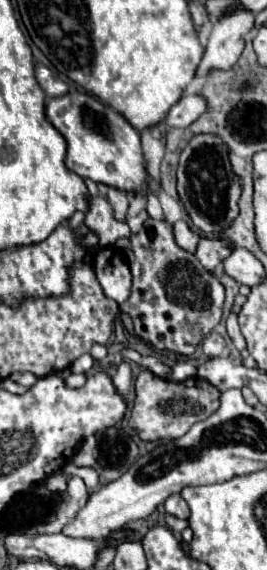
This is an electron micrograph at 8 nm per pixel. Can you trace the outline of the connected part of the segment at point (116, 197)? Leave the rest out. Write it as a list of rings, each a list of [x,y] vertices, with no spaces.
[[[99,183],[99,193],[113,205],[113,213],[115,213],[115,219],[123,221],[125,219],[125,211],[127,211],[127,197],[123,191],[115,189],[115,187],[109,187],[109,185],[103,185]]]

